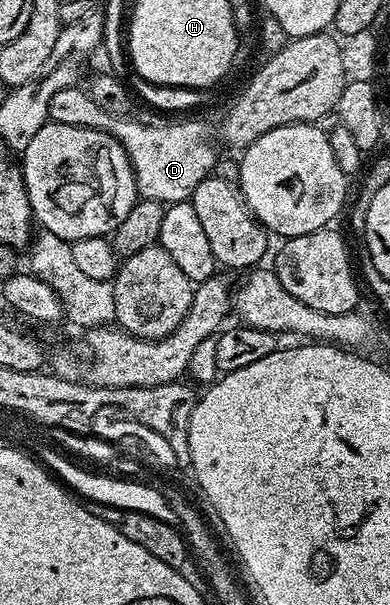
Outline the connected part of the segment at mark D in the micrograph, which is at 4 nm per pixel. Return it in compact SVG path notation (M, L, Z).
M80 86L58 90L50 98L48 115L57 124L102 130L119 140L132 160L136 191L141 200L153 200L165 206L183 204L191 201L198 182L213 175L216 148L207 126L200 120L184 120L181 124L143 124L128 116L106 114L106 110L101 110L94 98Z

